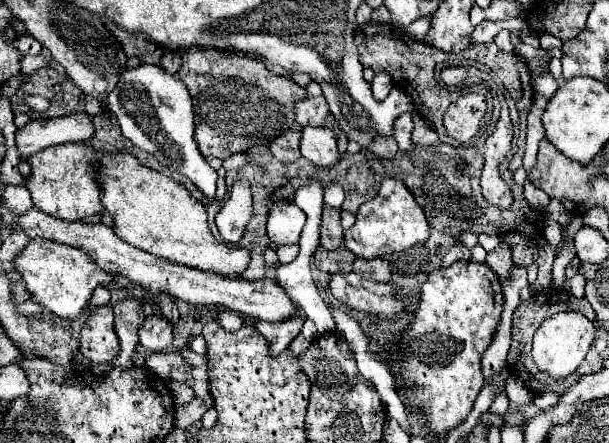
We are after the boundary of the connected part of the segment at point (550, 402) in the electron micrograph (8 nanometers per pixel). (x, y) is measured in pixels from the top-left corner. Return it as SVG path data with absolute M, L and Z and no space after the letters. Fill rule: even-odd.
M543 392L543 394L535 396L533 404L535 404L539 410L549 410L551 406L555 406L557 400L559 400L559 394L555 394L555 392Z

